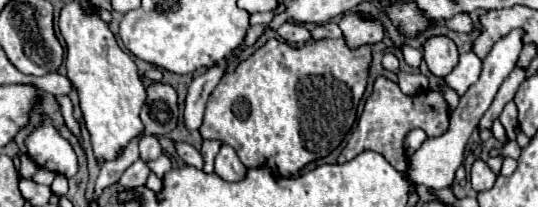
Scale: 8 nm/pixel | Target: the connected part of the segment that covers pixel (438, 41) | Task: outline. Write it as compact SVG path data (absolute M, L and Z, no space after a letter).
M430 36L424 42L424 60L434 76L444 78L458 62L456 44L448 36Z

